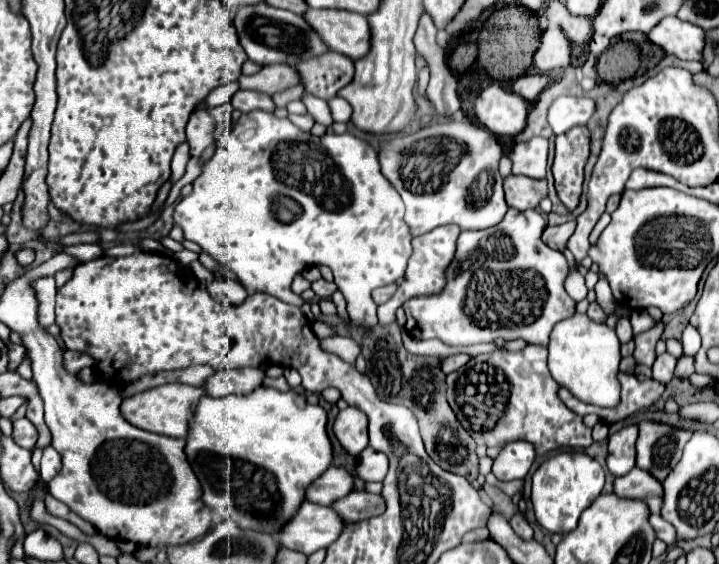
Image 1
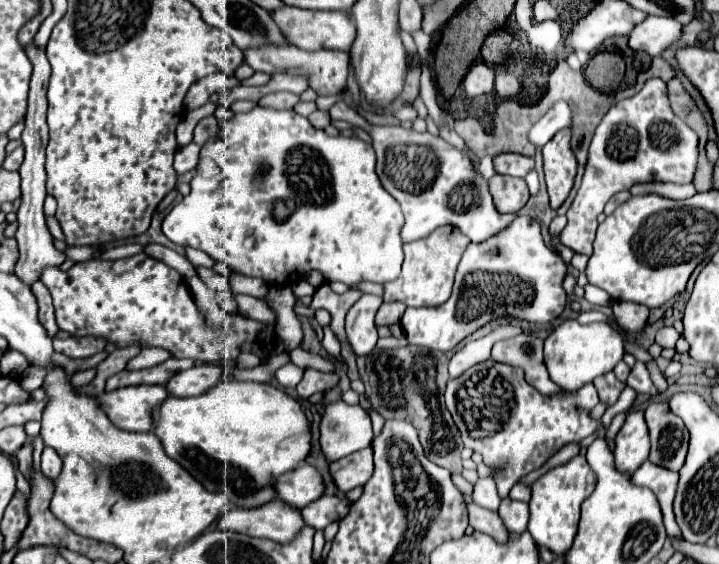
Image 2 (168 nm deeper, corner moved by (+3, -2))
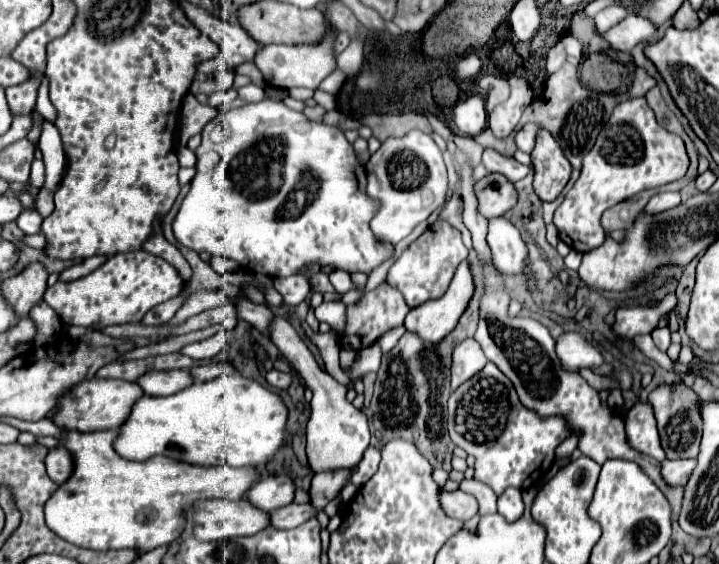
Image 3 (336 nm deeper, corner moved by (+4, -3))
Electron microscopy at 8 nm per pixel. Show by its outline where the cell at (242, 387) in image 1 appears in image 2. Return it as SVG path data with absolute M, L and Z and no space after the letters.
M201 364L193 366L185 372L179 372L179 376L173 376L169 384L165 384L171 392L171 396L189 398L189 396L201 396L209 392L215 384L219 384L225 376L225 366L219 364Z

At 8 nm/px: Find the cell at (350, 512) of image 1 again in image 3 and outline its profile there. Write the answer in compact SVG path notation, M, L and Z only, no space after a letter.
M286 505L280 507L276 511L270 513L270 527L274 529L294 529L298 525L302 525L304 521L308 521L308 517L316 517L318 511L312 511L310 505Z

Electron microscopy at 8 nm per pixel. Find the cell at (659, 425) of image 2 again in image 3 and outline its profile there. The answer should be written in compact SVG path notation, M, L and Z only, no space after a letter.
M684 383L660 385L648 395L648 401L654 407L662 449L666 451L666 457L668 459L696 457L700 453L700 439L702 439L702 417L700 417L702 399L696 395L696 391L692 391Z

